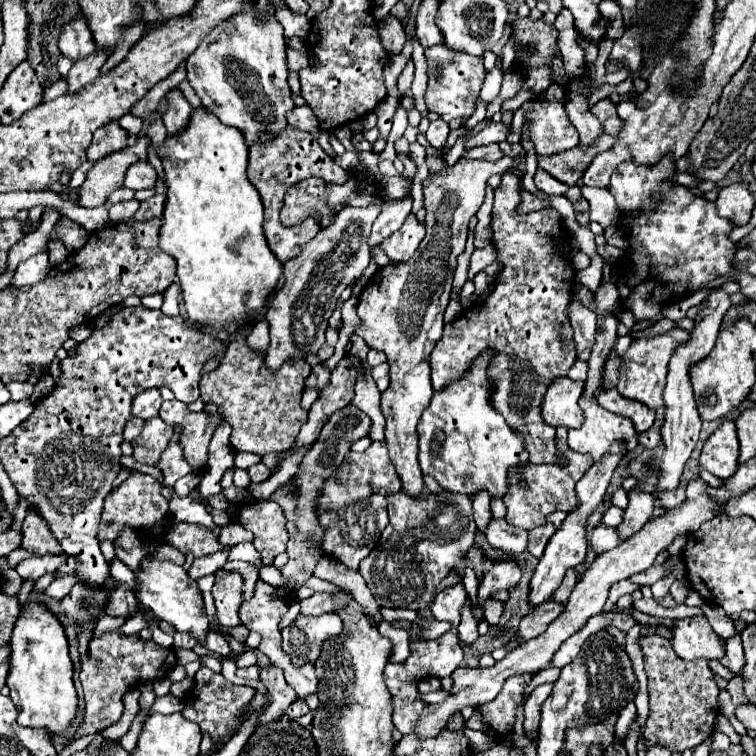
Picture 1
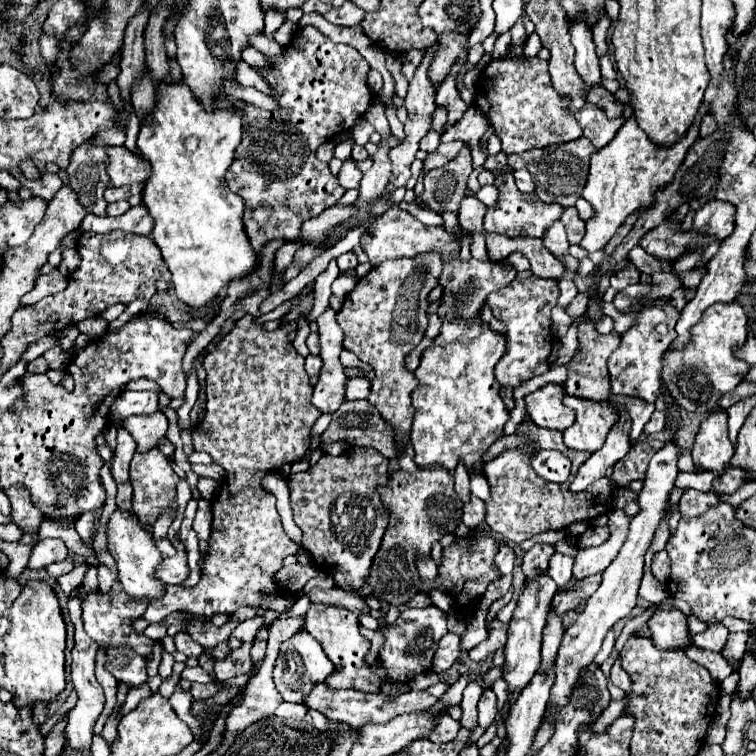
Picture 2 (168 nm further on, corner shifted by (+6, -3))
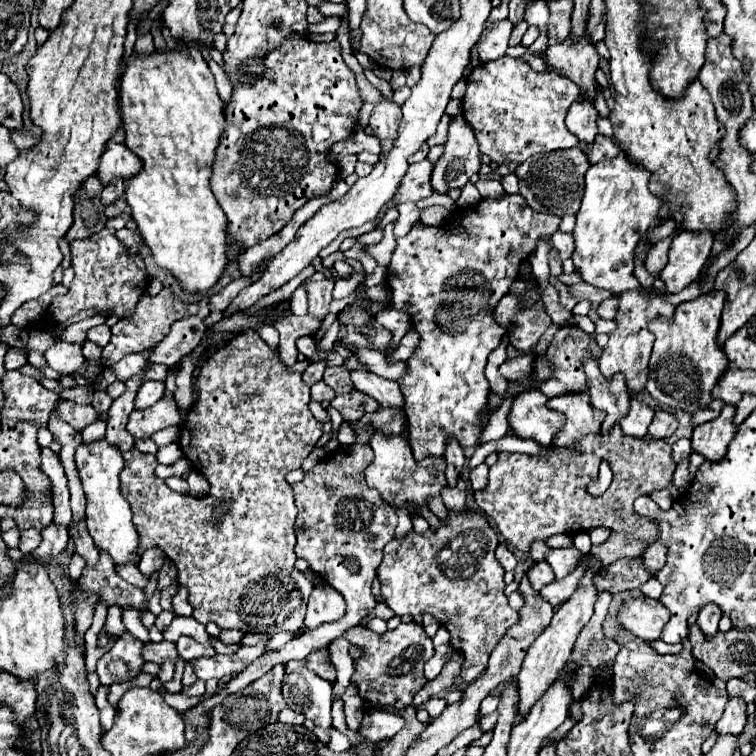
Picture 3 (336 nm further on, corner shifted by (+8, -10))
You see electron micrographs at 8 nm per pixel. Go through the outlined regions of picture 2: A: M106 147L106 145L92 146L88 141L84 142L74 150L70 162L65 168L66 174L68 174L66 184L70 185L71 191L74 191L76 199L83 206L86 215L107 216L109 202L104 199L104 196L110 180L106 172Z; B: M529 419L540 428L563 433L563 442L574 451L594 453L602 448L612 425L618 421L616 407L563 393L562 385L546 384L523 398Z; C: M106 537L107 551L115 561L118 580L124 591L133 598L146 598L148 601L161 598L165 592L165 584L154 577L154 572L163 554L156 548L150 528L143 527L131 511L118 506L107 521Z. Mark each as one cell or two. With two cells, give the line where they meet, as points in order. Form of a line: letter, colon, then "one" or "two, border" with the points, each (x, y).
A: one
B: two, border (565, 395), (561, 401), (574, 413), (574, 420), (563, 433)
C: one

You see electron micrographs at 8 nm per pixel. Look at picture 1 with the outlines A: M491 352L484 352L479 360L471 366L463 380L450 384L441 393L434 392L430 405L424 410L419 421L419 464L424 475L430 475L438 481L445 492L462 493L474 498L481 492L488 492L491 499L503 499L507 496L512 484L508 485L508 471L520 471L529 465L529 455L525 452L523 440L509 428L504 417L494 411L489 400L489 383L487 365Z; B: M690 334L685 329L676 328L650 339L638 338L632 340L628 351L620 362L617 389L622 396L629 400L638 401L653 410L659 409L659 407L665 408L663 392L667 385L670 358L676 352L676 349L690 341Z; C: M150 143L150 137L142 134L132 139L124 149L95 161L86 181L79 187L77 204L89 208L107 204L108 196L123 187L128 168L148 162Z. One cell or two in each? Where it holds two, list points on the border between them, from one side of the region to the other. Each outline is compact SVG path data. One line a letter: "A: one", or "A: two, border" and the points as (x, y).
A: one
B: one
C: one

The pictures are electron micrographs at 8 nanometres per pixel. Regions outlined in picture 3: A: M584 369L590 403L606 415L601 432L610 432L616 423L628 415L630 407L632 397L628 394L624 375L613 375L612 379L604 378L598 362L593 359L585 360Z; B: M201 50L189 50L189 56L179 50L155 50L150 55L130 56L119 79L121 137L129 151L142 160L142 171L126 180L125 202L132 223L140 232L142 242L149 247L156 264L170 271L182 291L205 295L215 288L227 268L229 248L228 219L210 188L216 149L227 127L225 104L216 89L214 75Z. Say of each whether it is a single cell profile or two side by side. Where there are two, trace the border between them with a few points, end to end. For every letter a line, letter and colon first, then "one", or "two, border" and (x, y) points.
A: one
B: one

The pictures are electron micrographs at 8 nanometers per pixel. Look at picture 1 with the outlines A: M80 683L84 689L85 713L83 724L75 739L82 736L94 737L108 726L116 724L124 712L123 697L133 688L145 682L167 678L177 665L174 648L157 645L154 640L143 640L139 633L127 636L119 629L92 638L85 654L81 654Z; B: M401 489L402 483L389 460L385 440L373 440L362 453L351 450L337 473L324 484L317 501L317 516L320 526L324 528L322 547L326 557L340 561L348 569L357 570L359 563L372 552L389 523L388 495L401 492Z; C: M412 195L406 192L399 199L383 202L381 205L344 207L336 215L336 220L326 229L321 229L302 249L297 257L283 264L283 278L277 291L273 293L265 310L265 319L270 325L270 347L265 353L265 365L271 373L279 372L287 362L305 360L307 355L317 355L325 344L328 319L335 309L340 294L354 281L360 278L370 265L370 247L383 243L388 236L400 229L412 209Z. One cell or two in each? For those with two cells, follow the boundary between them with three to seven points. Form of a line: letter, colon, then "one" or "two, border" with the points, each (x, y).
A: one
B: one
C: two, border (381, 205), (379, 213), (372, 223), (368, 237), (370, 246)

